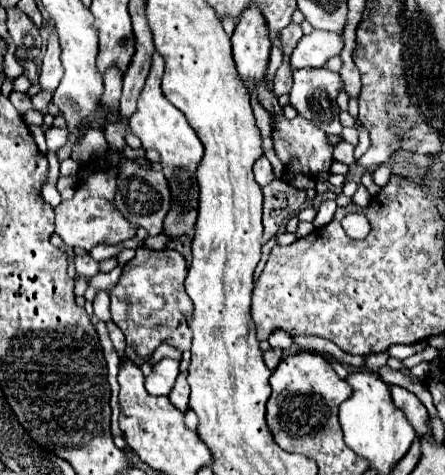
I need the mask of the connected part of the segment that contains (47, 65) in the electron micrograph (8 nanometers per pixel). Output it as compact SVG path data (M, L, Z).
M50 34L48 38L48 50L46 56L42 60L42 74L40 74L40 84L44 90L56 90L62 76L64 76L64 68L60 62L60 42L58 42L58 34Z

